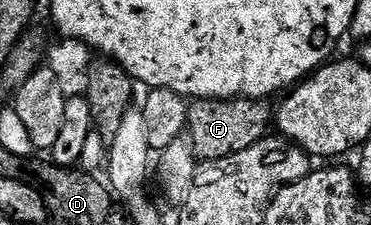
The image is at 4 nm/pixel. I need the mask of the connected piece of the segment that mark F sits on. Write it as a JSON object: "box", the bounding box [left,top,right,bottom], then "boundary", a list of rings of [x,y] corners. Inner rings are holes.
{"box":[186,99,272,162],"boundary":[[[198,99],[186,114],[188,140],[199,162],[215,161],[236,155],[267,136],[272,129],[272,109],[262,99]]]}

